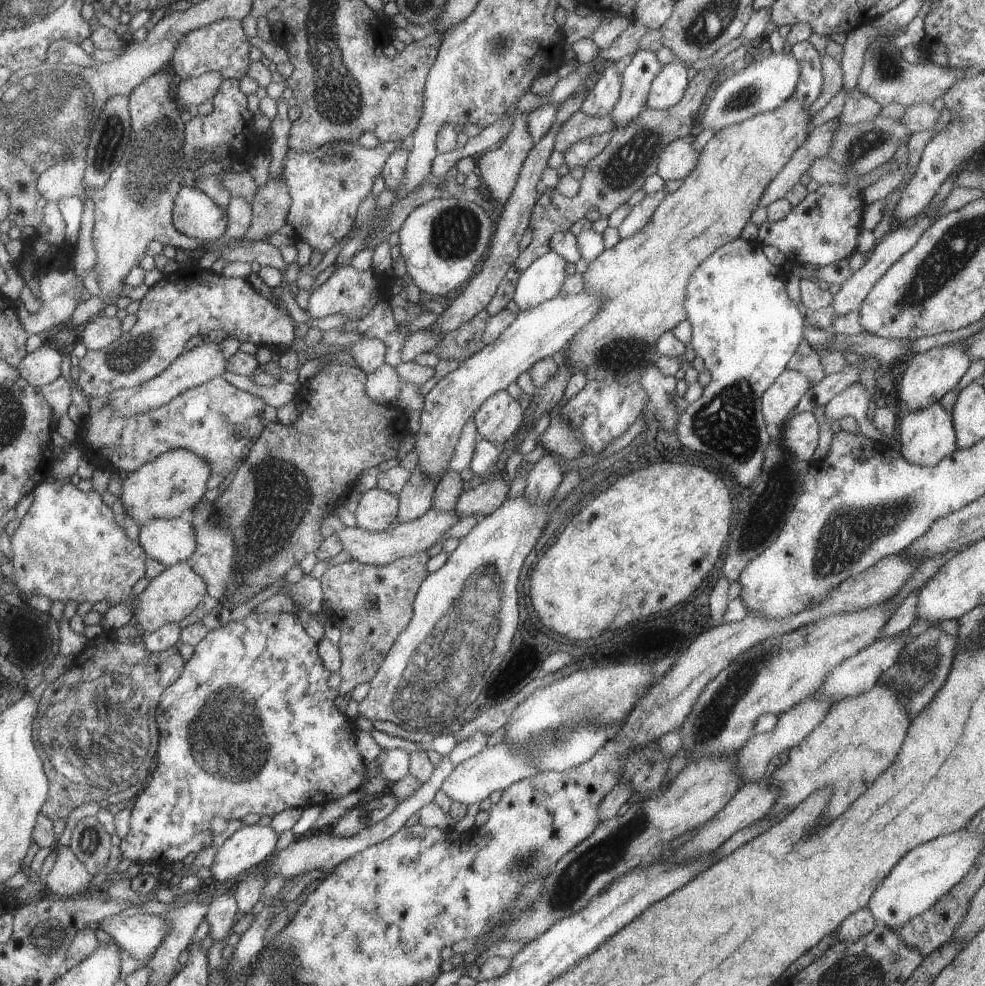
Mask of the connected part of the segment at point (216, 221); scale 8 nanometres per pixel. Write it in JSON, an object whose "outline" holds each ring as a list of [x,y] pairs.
{"outline":[[[182,186],[173,208],[173,224],[178,232],[203,241],[225,235],[227,212],[201,189]]]}

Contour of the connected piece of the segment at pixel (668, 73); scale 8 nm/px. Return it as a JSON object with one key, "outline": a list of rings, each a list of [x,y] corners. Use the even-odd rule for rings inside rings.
{"outline":[[[675,60],[662,67],[660,74],[653,80],[646,108],[662,110],[678,104],[689,85],[686,63]]]}

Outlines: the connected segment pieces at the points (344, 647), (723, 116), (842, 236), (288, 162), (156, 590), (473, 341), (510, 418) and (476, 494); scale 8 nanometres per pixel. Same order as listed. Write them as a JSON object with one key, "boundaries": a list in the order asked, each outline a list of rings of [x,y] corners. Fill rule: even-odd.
{"boundaries":[[[[420,552],[417,555],[395,560],[389,565],[374,566],[358,561],[349,561],[332,566],[324,572],[321,577],[323,597],[334,610],[330,616],[331,622],[341,632],[340,642],[337,644],[341,652],[339,670],[341,682],[338,687],[338,694],[341,697],[346,697],[346,694],[354,686],[358,686],[362,682],[370,682],[374,678],[378,668],[384,663],[386,655],[389,654],[390,648],[397,642],[398,636],[409,627],[413,620],[413,603],[417,598],[417,592],[430,573],[428,569],[430,559],[427,552]]],[[[773,53],[767,58],[758,58],[716,86],[712,98],[704,108],[700,126],[703,129],[719,131],[733,124],[740,124],[756,114],[780,108],[793,98],[800,79],[800,70],[800,65],[792,53]]],[[[824,184],[808,193],[808,196],[793,206],[789,215],[778,222],[765,221],[759,226],[756,242],[776,246],[792,265],[826,266],[848,258],[856,248],[856,238],[860,234],[860,190],[850,185]]],[[[342,141],[325,144],[311,153],[290,149],[284,160],[282,175],[292,197],[287,224],[295,238],[325,254],[346,234],[350,234],[358,204],[370,194],[376,176],[398,146],[400,142],[390,141],[367,149],[358,143]]],[[[188,562],[167,567],[160,576],[141,588],[138,602],[133,605],[133,622],[142,632],[156,632],[171,623],[179,623],[200,606],[206,594],[206,585],[205,579]]],[[[486,309],[478,312],[472,320],[465,322],[456,330],[445,333],[433,352],[438,355],[440,361],[458,360],[460,362],[474,356],[485,347],[482,334],[490,317]]],[[[498,391],[482,404],[473,418],[484,440],[504,445],[510,441],[510,434],[522,428],[524,410],[507,391]]],[[[498,473],[494,478],[486,479],[480,484],[474,484],[470,490],[463,490],[454,512],[464,518],[482,514],[483,517],[498,510],[508,498],[510,482],[506,473]]]]}

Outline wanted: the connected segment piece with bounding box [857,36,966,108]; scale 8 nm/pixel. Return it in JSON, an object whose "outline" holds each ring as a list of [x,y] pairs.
{"outline":[[[882,36],[874,40],[864,54],[864,64],[857,86],[880,106],[885,107],[892,102],[899,102],[905,108],[918,103],[932,103],[936,98],[944,96],[956,80],[964,78],[962,68],[950,68],[934,63],[910,64],[902,58],[902,49],[892,44],[893,37]]]}

